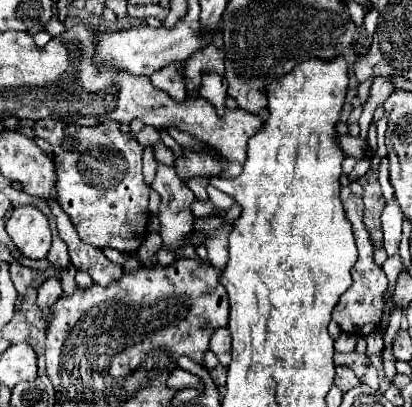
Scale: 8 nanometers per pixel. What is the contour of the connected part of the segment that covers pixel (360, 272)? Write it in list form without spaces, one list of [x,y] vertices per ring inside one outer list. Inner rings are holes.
[[[347,186],[341,188],[341,202],[345,208],[345,216],[347,220],[353,224],[353,232],[355,232],[355,244],[359,248],[359,260],[353,266],[353,284],[351,288],[339,298],[337,308],[333,310],[333,320],[343,328],[343,332],[353,334],[353,336],[367,336],[371,334],[377,326],[379,320],[383,316],[385,310],[385,290],[387,290],[387,276],[383,272],[381,266],[375,264],[373,260],[373,244],[369,238],[369,232],[363,224],[363,202],[359,196],[355,196]]]

